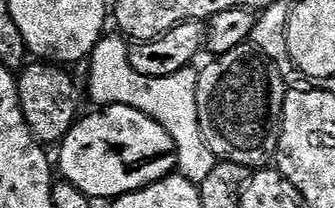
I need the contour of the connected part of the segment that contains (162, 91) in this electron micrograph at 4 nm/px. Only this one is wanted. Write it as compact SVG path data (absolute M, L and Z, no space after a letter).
M105 35L92 48L88 65L88 93L97 106L125 105L134 107L150 119L162 123L168 134L176 140L176 160L179 176L193 183L207 182L210 171L217 165L216 157L210 151L202 135L198 117L198 73L189 67L169 77L147 77L134 67L128 58L129 42L123 36Z

